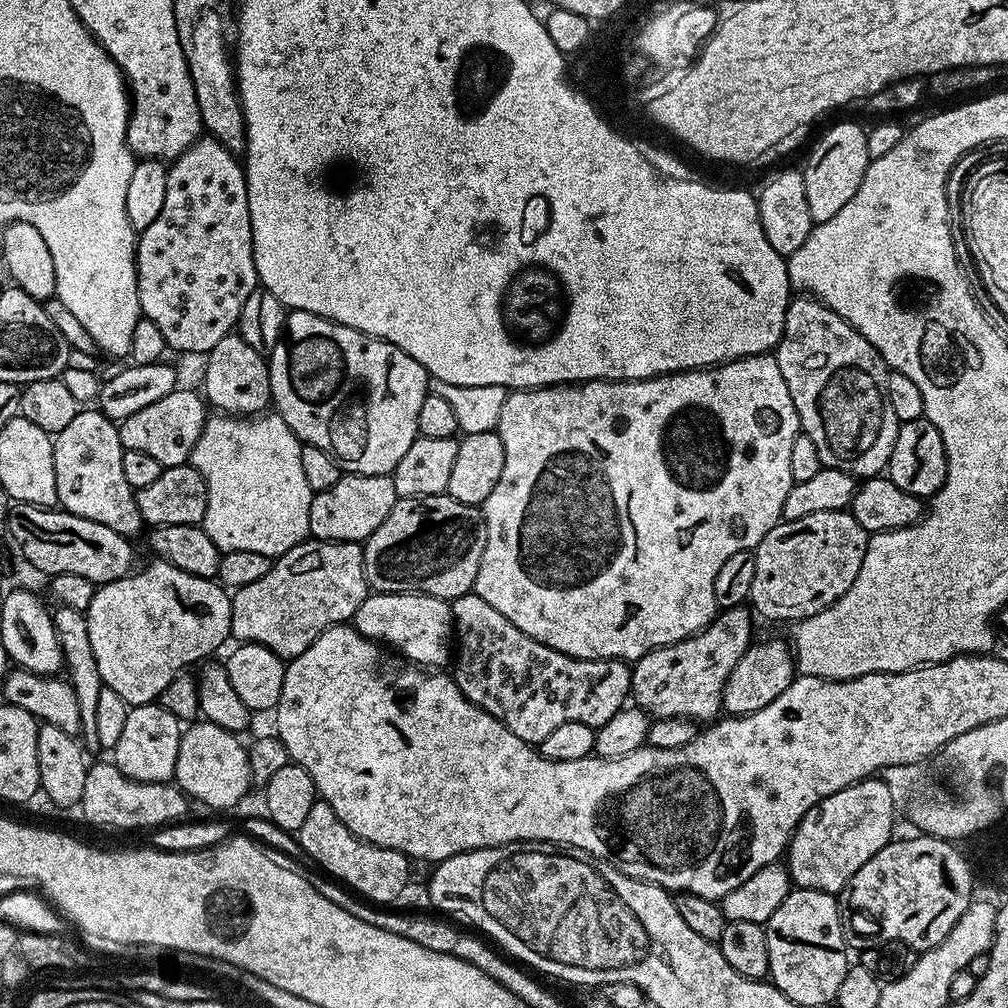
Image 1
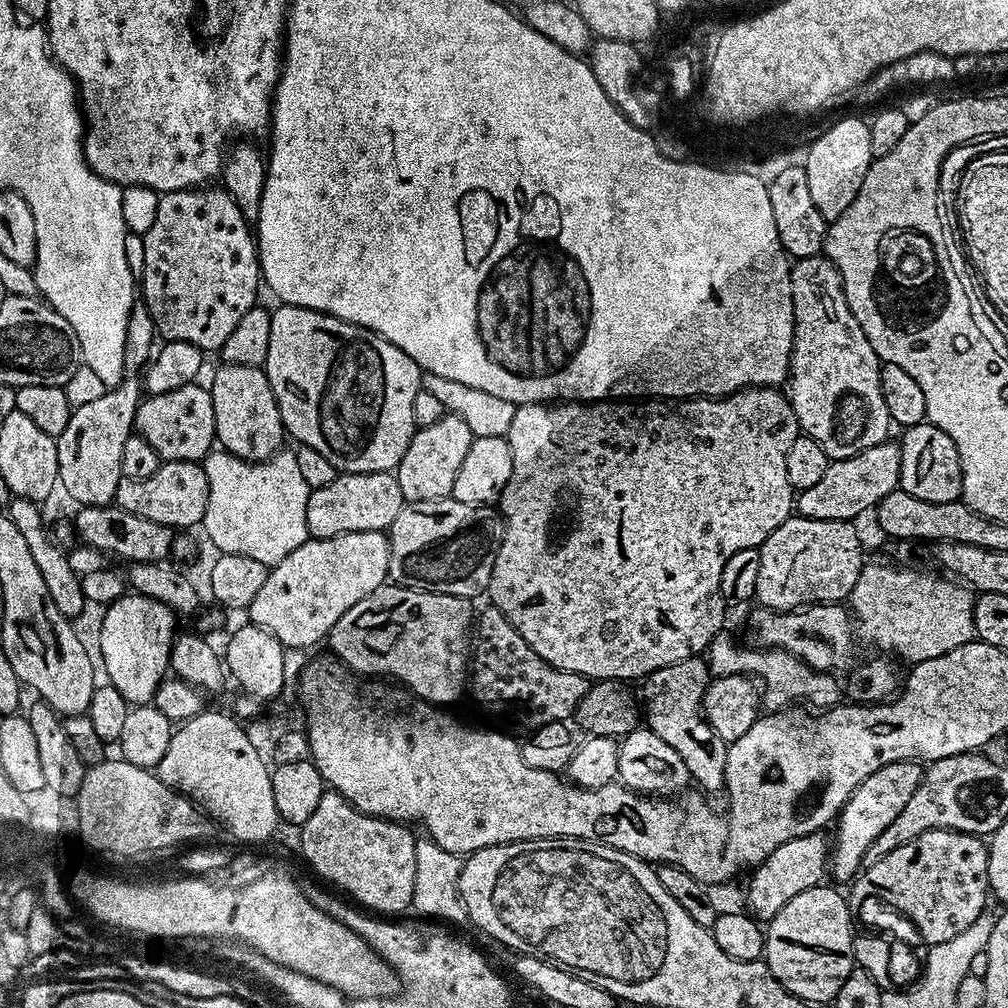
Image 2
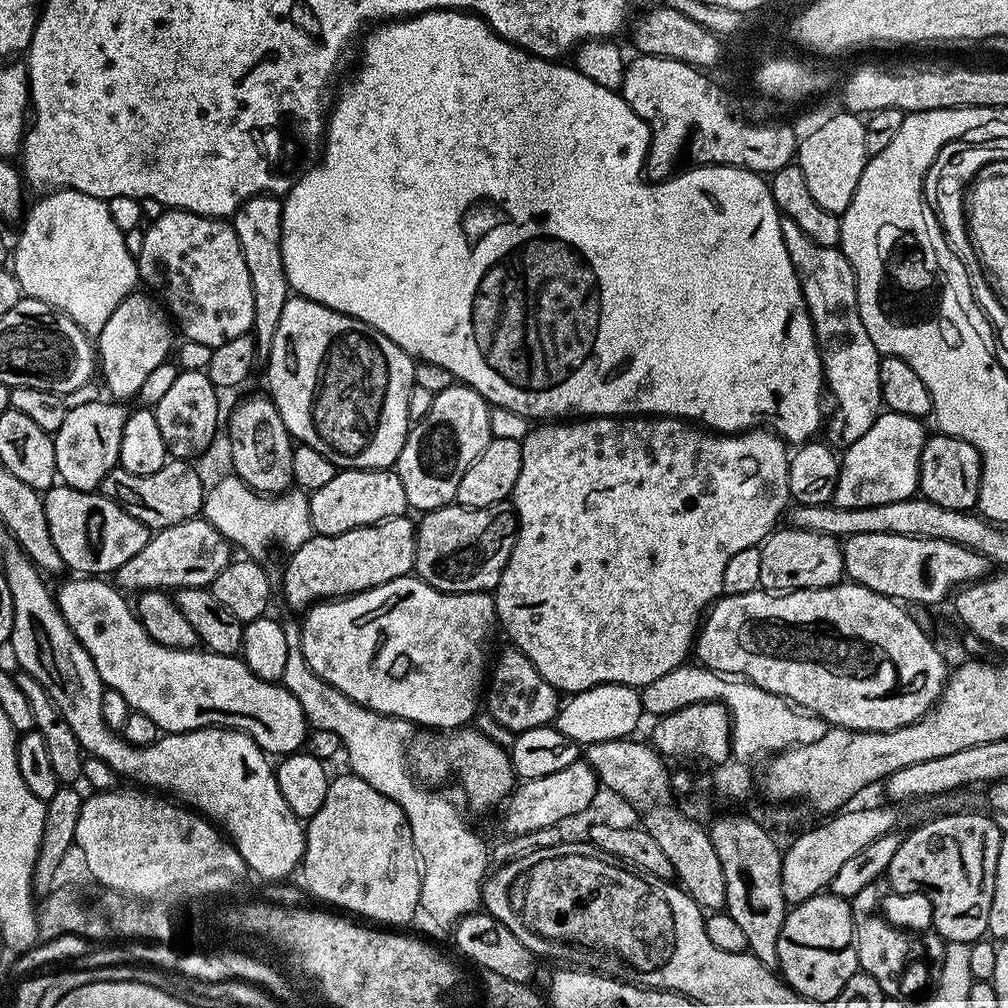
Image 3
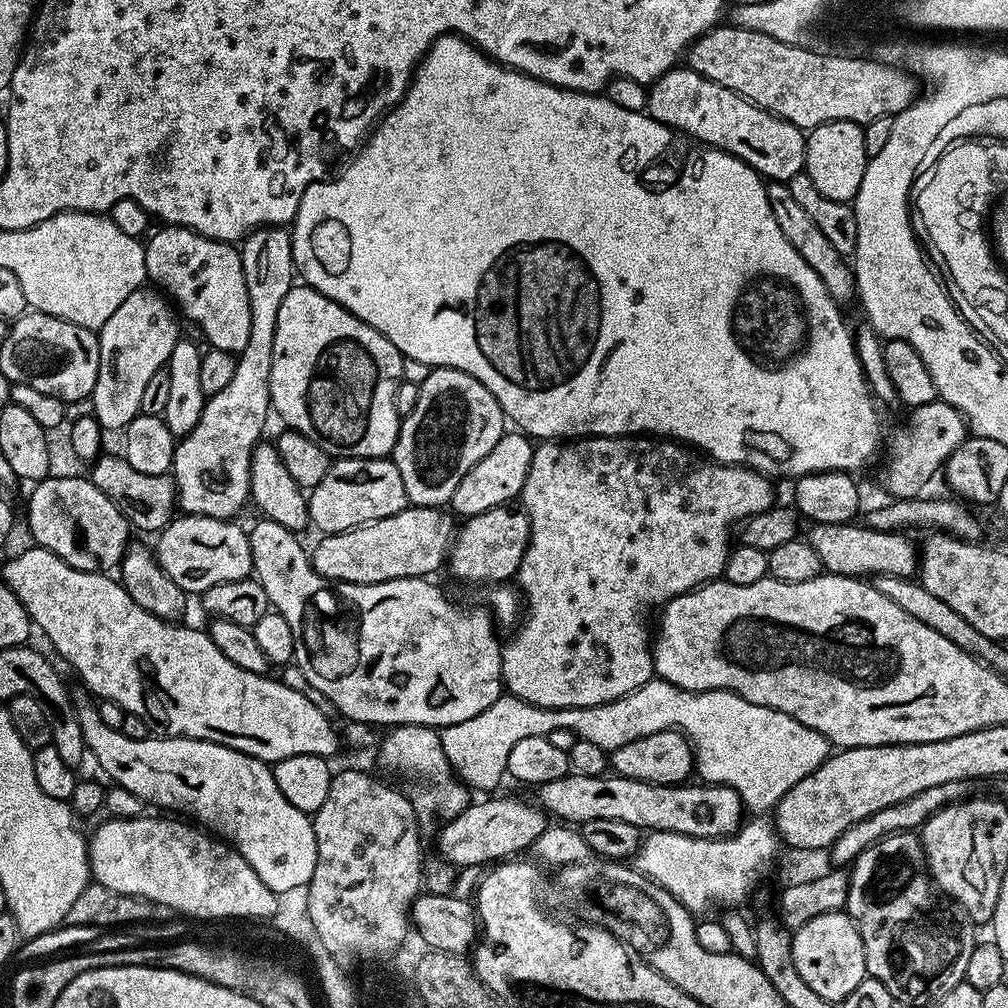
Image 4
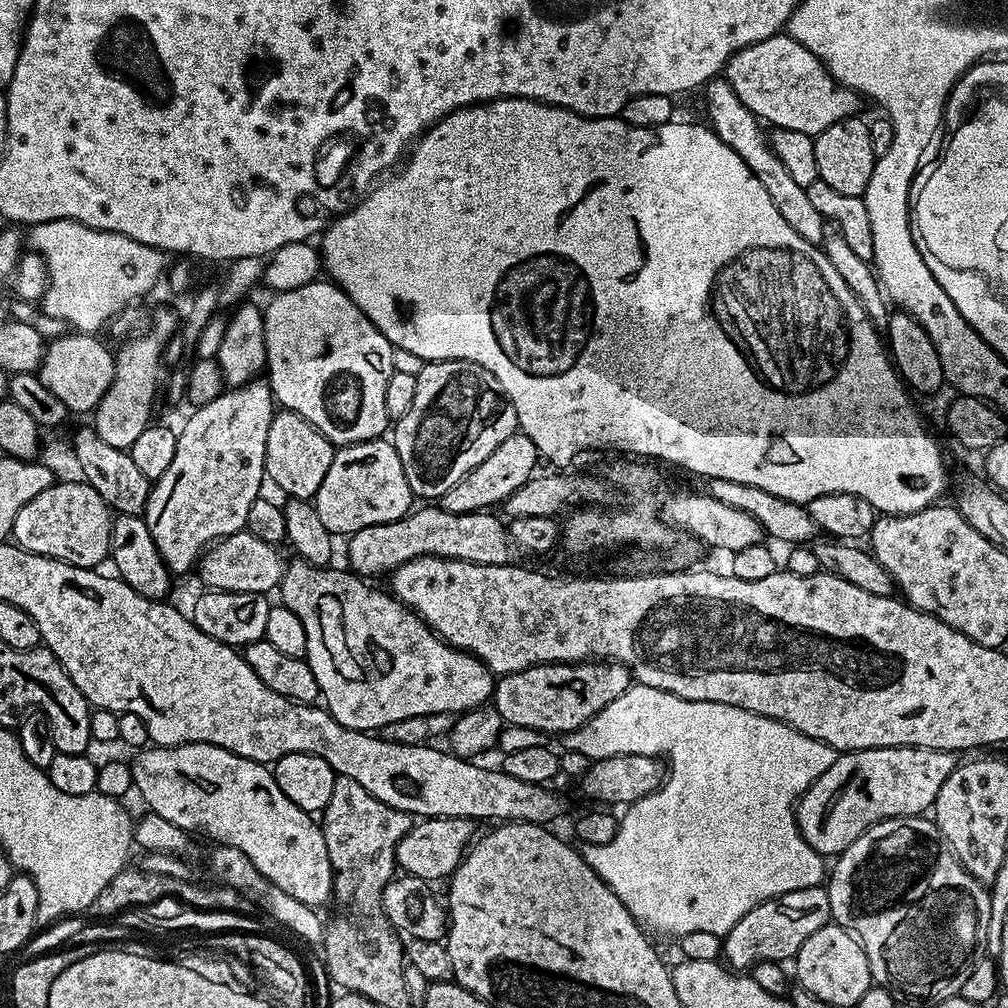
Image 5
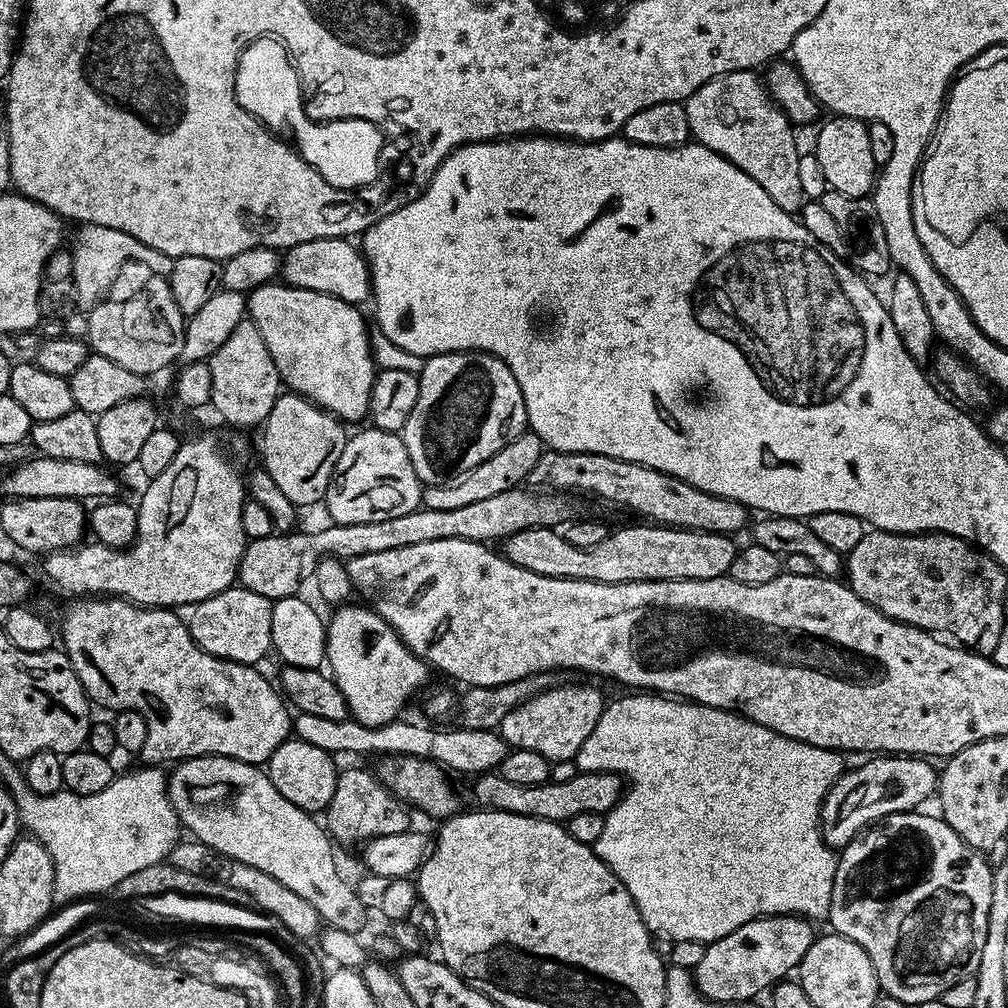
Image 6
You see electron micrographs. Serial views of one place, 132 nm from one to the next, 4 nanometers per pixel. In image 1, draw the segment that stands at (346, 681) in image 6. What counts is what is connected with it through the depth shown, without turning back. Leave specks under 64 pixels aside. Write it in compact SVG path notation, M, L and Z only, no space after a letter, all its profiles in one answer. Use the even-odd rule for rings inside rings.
M378 592L358 606L354 627L366 638L387 646L403 659L425 669L440 670L454 652L452 605L437 596L421 592Z

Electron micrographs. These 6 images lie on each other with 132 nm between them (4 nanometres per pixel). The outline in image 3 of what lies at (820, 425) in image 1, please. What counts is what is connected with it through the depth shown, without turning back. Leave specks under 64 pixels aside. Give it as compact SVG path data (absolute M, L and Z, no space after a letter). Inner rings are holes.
M781 216L780 225L782 226L782 242L786 242L786 254L790 254L790 262L796 271L804 300L808 303L810 332L814 337L815 347L816 344L820 347L818 358L824 364L824 383L830 396L832 392L832 400L836 403L832 408L832 417L829 420L827 417L826 420L826 432L828 428L829 436L827 439L833 445L847 446L858 442L858 438L862 438L862 434L866 434L866 430L874 426L877 416L882 411L878 382L882 354L874 346L874 342L870 342L870 334L866 334L866 326L862 326L862 318L856 305L856 275L843 252L839 247L818 246L818 242L814 242L810 234L804 233L798 226L798 222L794 222L794 218Z

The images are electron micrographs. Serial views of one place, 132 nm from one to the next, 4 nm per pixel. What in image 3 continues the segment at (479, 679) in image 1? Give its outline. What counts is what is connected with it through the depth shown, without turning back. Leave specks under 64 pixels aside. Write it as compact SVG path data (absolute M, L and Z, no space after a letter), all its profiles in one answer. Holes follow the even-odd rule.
M508 646L493 664L491 661L486 676L486 700L487 696L491 723L499 724L505 733L511 734L551 725L562 705L561 693L550 686L538 670L534 670L530 658L526 658L526 654L519 652L515 646Z

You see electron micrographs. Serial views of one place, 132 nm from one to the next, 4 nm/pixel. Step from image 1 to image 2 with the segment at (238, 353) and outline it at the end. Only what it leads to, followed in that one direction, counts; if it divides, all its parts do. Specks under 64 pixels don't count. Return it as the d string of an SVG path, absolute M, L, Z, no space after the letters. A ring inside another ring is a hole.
M221 363L212 376L210 391L214 402L214 426L219 447L249 462L271 460L285 447L286 433L274 390L263 367Z

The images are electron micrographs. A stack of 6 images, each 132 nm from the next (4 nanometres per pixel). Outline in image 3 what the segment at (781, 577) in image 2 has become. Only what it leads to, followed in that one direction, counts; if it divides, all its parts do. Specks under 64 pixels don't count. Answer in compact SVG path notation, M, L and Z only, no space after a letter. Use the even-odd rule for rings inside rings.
M780 526L764 541L760 588L777 594L797 588L828 588L845 579L844 550L835 536L803 532L791 526Z

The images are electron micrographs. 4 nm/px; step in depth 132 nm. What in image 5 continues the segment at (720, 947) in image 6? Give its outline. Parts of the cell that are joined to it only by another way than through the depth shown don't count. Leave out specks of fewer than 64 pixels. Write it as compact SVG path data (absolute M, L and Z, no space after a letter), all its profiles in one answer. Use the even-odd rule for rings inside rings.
M821 886L818 888L807 888L806 890L790 890L790 894L782 894L754 906L750 914L746 914L735 926L729 930L727 936L722 940L722 956L727 967L732 970L750 970L758 962L781 962L791 961L802 950L802 942L810 938L817 930L822 930L832 920L832 911L828 901L828 889Z

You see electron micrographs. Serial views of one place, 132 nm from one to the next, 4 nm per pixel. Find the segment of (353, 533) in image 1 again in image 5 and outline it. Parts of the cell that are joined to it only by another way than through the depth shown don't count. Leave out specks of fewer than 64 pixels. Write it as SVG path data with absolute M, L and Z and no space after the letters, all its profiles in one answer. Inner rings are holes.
M384 438L341 447L314 497L314 507L322 526L333 534L351 534L366 526L401 520L408 515L412 503L414 497L406 482L406 470L402 470L402 458L398 458L396 447Z

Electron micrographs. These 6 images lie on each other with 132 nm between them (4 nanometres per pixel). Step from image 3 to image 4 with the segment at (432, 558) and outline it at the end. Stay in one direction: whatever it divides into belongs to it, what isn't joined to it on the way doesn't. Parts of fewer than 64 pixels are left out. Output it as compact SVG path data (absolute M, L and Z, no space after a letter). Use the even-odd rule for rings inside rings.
M501 506L486 510L484 513L476 513L467 517L459 525L456 539L448 550L446 568L449 568L460 580L496 580L492 582L508 582L515 577L522 562L522 554L526 554L526 546L530 538L530 522L528 514L523 507Z

